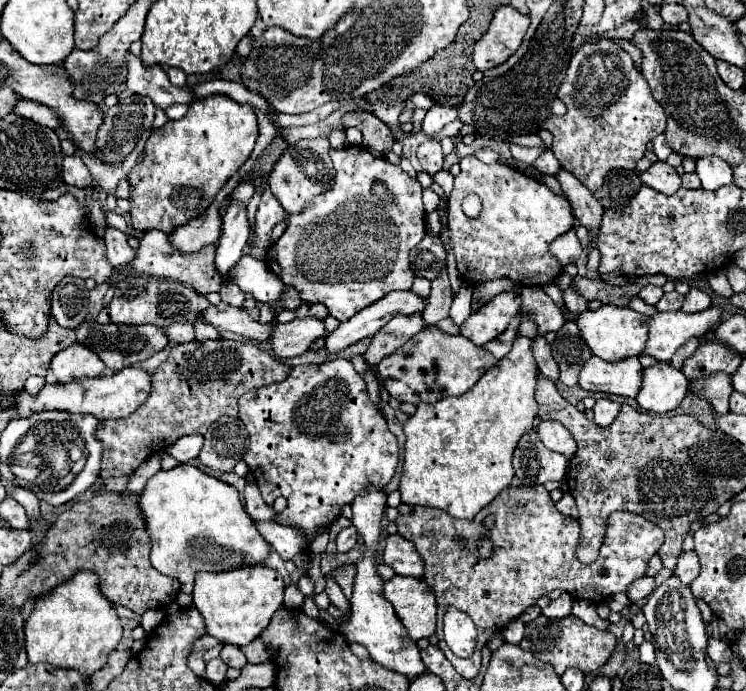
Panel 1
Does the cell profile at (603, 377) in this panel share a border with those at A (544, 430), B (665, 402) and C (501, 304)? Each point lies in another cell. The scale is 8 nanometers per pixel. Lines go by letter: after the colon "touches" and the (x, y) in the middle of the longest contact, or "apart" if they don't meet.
A: apart
B: touches (640, 383)
C: apart

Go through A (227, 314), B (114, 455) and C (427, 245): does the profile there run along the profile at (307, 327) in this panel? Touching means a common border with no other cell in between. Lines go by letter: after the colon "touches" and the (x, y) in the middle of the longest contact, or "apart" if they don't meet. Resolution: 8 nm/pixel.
A: touches (271, 332)
B: touches (275, 356)
C: apart

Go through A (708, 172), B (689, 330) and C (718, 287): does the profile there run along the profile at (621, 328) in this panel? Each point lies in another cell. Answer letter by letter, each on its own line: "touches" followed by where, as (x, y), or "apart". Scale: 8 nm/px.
A: apart
B: touches (647, 335)
C: apart

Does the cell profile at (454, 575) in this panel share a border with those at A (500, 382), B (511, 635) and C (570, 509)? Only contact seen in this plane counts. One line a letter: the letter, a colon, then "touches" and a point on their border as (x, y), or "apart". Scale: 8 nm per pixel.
A: touches (449, 512)
B: touches (507, 624)
C: touches (563, 514)

